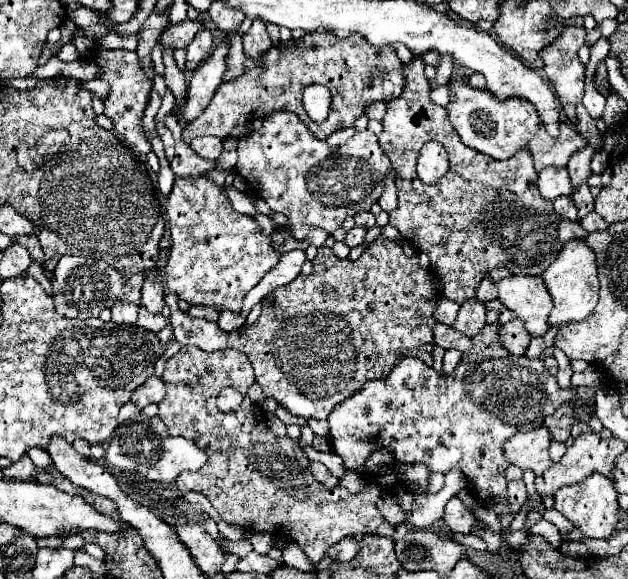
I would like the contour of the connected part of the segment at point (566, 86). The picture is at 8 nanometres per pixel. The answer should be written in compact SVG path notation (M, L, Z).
M565 25L555 45L547 45L539 57L545 61L545 75L553 83L567 119L575 125L575 107L583 97L583 63L577 57L583 45L583 27Z

